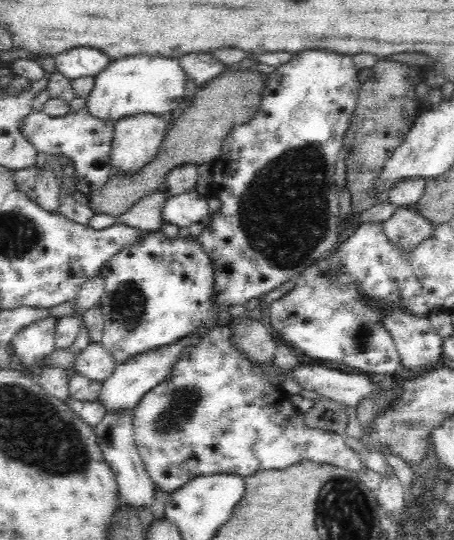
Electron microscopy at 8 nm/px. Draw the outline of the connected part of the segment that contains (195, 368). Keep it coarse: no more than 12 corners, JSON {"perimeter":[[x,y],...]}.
{"perimeter":[[202,333],[132,411],[170,495],[302,461],[362,469],[234,342]]}

